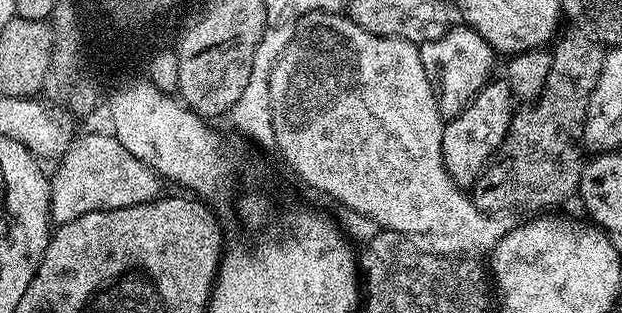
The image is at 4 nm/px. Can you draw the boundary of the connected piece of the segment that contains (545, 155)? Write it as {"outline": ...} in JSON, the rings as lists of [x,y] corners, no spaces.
{"outline":[[[581,31],[573,32],[566,34],[563,32],[557,38],[552,49],[554,62],[546,79],[545,89],[534,98],[532,103],[515,112],[513,119],[510,120],[504,143],[486,162],[485,169],[474,182],[472,200],[481,213],[502,215],[505,209],[546,211],[549,210],[546,209],[549,205],[562,205],[569,197],[573,198],[577,194],[584,164],[583,150],[580,148],[582,128],[586,122],[590,92],[596,87],[596,79],[600,79],[606,53],[603,46],[593,37]]]}

